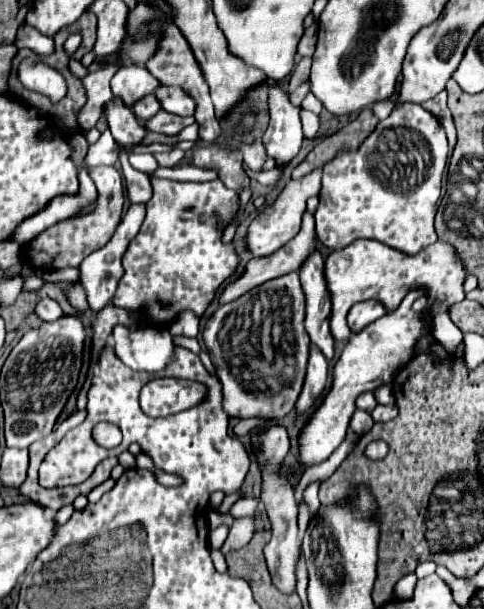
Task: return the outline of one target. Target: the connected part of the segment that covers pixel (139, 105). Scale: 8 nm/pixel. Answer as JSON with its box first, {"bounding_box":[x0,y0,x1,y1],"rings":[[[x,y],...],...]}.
{"bounding_box":[133,94,161,120],"rings":[[[149,94],[149,96],[145,96],[145,98],[141,98],[141,100],[137,100],[137,102],[133,104],[133,112],[137,114],[139,120],[149,120],[149,118],[155,116],[159,110],[161,110],[161,102],[157,100],[155,94]]]}

